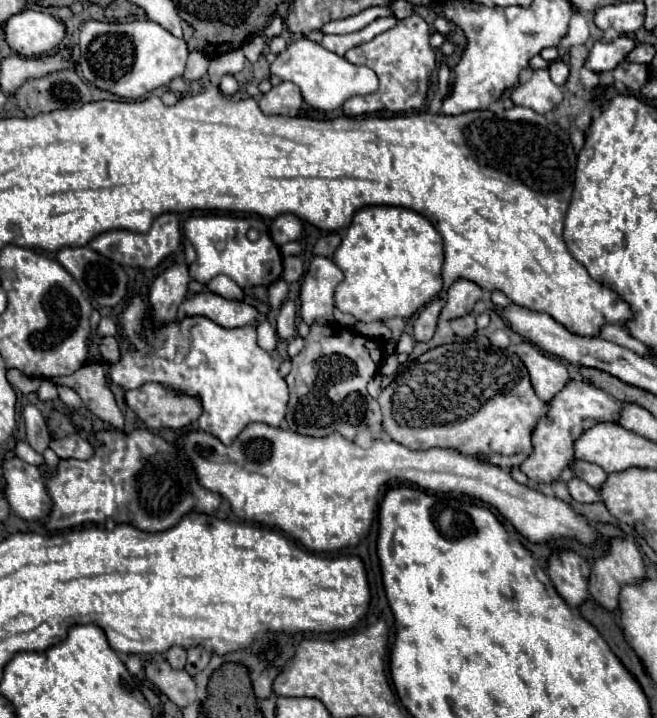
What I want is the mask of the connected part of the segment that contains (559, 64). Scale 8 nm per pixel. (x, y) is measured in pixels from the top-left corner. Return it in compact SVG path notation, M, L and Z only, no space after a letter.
M551 61L549 63L549 73L551 73L551 79L553 79L555 85L563 85L567 81L569 67L563 61Z

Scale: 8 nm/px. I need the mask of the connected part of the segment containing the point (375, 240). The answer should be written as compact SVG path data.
M363 207L353 217L345 239L333 255L335 265L343 271L343 281L335 289L335 305L341 313L353 315L357 321L371 323L393 317L409 319L425 307L443 287L443 241L435 227L415 211L405 207Z

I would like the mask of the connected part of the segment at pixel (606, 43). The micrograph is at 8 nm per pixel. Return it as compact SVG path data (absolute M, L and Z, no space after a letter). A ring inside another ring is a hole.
M621 35L617 39L599 39L593 49L589 51L587 59L585 59L585 67L589 71L595 71L595 73L603 73L603 71L609 71L613 67L617 67L625 55L635 47L635 41Z

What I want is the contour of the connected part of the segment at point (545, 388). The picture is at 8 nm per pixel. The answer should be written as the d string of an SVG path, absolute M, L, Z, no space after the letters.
M529 341L519 343L517 355L525 363L529 377L531 377L533 391L537 393L537 397L541 401L549 401L569 381L569 373L565 369L565 365L559 359L543 353L533 343L529 343Z

